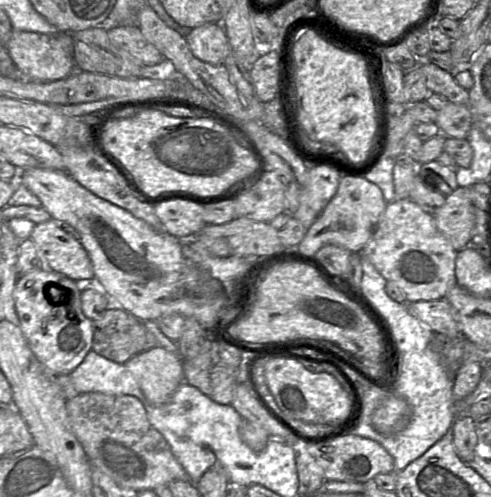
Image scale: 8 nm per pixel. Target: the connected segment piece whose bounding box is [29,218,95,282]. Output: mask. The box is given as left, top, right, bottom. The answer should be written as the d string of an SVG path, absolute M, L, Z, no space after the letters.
M50 219L35 224L30 237L44 266L77 282L91 282L94 270L81 242Z

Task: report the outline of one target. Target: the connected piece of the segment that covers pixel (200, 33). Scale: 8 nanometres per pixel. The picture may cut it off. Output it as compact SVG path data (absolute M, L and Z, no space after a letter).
M206 23L191 28L185 35L192 53L211 64L223 64L230 53L230 44L222 23Z

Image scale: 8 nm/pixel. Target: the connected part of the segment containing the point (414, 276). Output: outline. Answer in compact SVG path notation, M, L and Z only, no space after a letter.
M405 198L387 203L370 240L361 252L355 253L367 257L387 281L393 281L403 291L407 303L413 303L445 298L449 290L457 285L455 275L457 252L451 241L437 228L433 215L425 212L412 199Z

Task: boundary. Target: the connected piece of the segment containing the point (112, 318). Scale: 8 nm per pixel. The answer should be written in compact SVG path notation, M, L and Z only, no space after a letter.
M123 308L107 309L92 321L92 350L113 362L124 364L133 356L158 346L144 321Z

